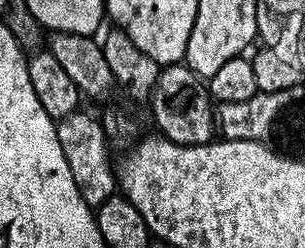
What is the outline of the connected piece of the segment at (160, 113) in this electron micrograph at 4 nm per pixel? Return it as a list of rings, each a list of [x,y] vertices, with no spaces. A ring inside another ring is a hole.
[[[183,62],[165,66],[160,72],[156,87],[150,96],[152,119],[163,138],[178,145],[193,147],[213,142],[217,134],[214,100],[208,94],[205,80],[196,75]]]

